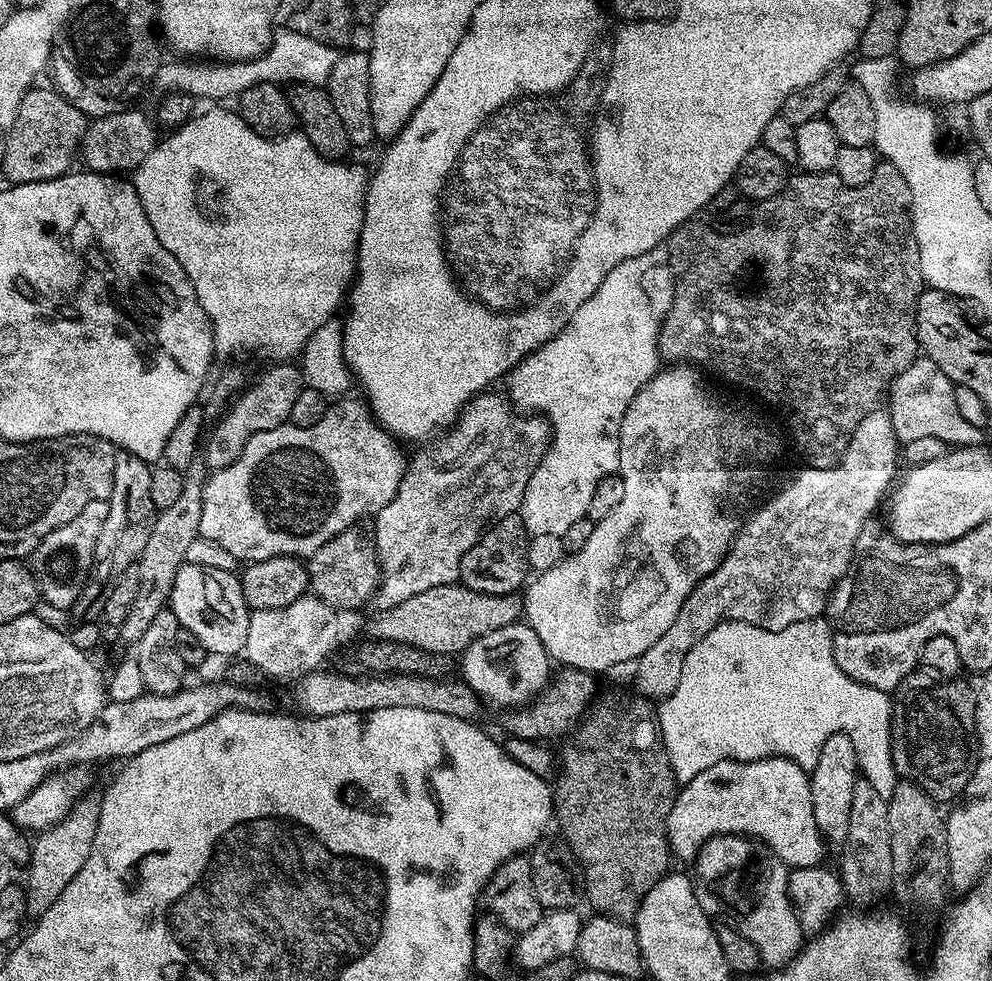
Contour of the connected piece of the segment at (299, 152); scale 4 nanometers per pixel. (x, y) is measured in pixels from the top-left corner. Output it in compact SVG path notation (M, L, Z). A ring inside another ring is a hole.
M212 106L209 112L201 111L180 128L169 131L168 136L161 139L142 158L142 162L131 173L130 179L136 188L138 198L142 198L142 206L146 216L150 218L150 226L154 226L156 237L174 258L186 270L190 282L194 286L196 300L208 315L212 324L212 347L215 355L240 356L243 352L267 352L274 360L290 360L303 351L306 342L314 331L318 330L336 314L340 298L347 293L355 277L356 249L359 245L359 232L364 225L364 206L367 200L368 172L362 168L351 168L348 162L337 162L327 156L320 156L314 146L299 131L293 130L286 136L269 138L253 130L240 117L239 111L228 109L228 106Z

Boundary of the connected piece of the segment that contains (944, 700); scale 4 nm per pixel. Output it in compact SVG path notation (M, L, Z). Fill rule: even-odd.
M917 670L895 690L892 701L892 761L905 781L912 781L935 802L952 800L967 789L976 765L973 685L964 678L941 680Z

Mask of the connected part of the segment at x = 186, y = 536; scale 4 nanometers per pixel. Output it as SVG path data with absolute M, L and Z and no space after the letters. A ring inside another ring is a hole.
M194 462L191 467L185 469L181 496L172 506L161 509L157 513L152 522L150 535L146 538L145 549L137 560L136 567L139 570L137 595L126 618L118 625L118 632L128 646L134 646L137 640L146 634L147 627L154 618L165 609L169 594L172 592L174 578L184 564L187 547L199 535L202 494L208 477L205 467L199 464L201 463Z

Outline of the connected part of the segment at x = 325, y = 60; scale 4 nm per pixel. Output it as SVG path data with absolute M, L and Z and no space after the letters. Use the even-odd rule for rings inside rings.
M290 26L285 32L277 31L272 37L272 44L262 56L252 60L230 60L227 62L180 62L184 64L161 63L156 71L155 87L164 88L168 92L184 92L197 102L228 102L228 99L239 98L250 86L258 86L262 82L279 84L327 85L330 70L334 70L338 52L333 45L314 42L314 38L306 38L306 34L298 34Z

